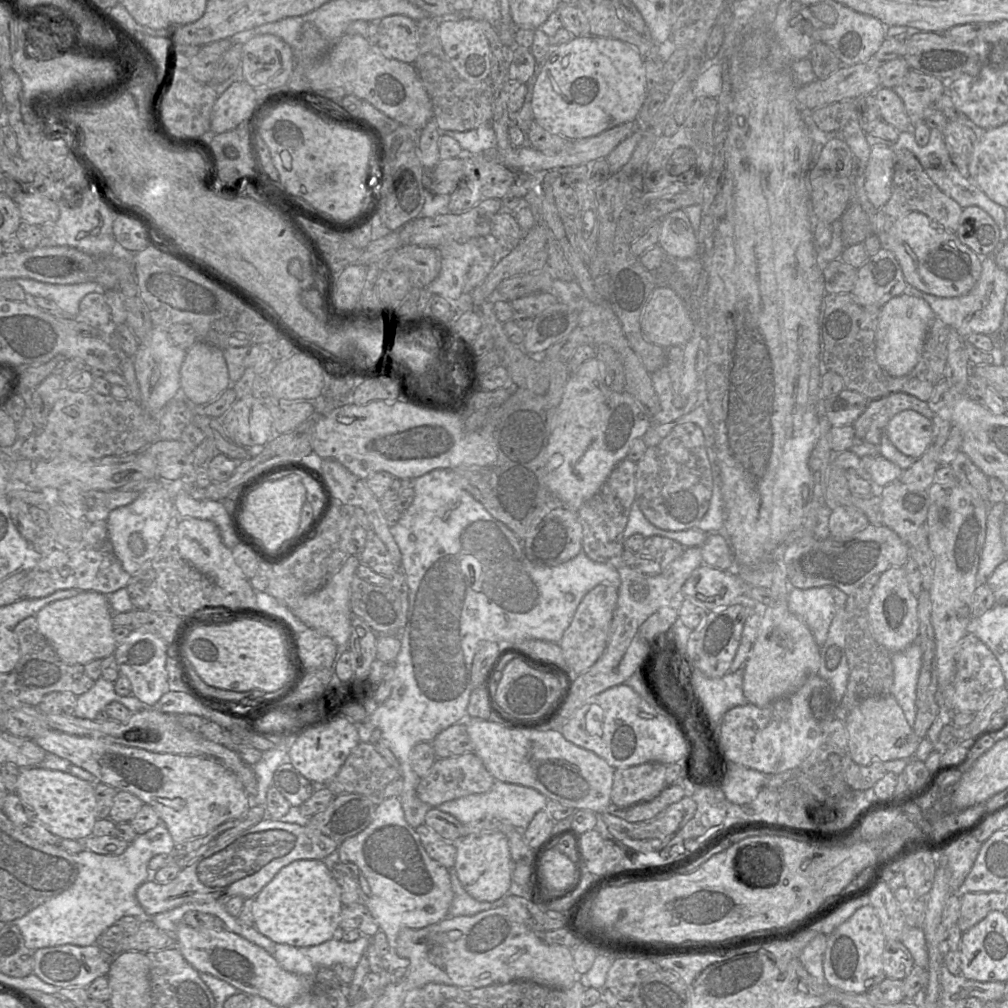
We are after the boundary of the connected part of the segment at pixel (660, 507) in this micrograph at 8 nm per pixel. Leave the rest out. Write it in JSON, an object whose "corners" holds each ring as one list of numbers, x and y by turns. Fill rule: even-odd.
{"corners":[[688,422,676,425,654,447,648,447,636,462,635,502,646,519,662,530,693,528,709,507,713,479,705,437,701,428]]}

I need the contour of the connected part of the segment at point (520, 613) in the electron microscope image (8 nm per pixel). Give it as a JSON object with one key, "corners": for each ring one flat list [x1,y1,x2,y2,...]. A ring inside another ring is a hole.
{"corners":[[436,469,416,479,415,496,412,504,401,514,398,523,391,527,391,533,401,552,401,570,405,574,409,587,408,610,406,624,400,633,401,648,394,662,393,687,388,699,376,706,368,716,366,723,358,726,361,742,370,742,373,729,379,729,386,745,399,761,399,770,403,776,404,787,399,796,407,823,416,828,425,821,426,813,432,808,421,801,417,796,417,787,420,777,413,771,410,764,410,752,420,742,432,742,435,737,449,726,465,721,468,718,467,707,472,692,472,662,479,645,486,641,494,641,500,644,513,645,529,639,545,640,559,643,564,631,570,625,575,611,583,597,599,584,612,585,616,588,620,585,620,575,617,570,604,563,591,560,583,551,571,560,557,566,538,566,529,561,522,548,522,541,505,524,496,520,470,493,460,486,460,477,453,469]]}

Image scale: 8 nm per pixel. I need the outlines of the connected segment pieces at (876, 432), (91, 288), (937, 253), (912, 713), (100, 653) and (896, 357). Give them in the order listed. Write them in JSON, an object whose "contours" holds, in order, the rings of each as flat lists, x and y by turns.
{"contours":[[[895,392,868,400,865,410,852,424,856,437,877,447,879,455,908,469,917,460,901,453,889,440,887,427,890,420,904,410,916,411,932,420,934,412,928,403,904,392]],[[17,278,15,281,27,294,54,301,71,317,78,315,79,305,84,296,91,292,104,291,104,289,95,282,49,284,26,278]],[[910,212,889,232,889,248,898,260,909,286,938,297,959,297,970,292,982,273,982,257,964,245,955,233,936,225,920,212]],[[918,642,891,653,893,663,892,695,900,705,908,724,913,728,916,718,916,688,922,666,922,648]],[[83,591,45,605,35,618,39,631,54,647,59,658,68,665,76,665,114,654,117,643,113,635,112,614,106,595]],[[904,293,880,306,875,356,887,374,904,376,911,372,919,360,928,329,934,319,935,313,924,299]]]}

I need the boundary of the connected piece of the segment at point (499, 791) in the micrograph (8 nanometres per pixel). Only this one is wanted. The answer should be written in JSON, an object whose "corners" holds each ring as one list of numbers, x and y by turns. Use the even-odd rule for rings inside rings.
{"corners":[[496,780,484,793,470,794,439,805,438,810,456,817,462,824,484,818,499,818,519,829,525,829,534,815,545,808,548,798,540,791,516,783]]}

